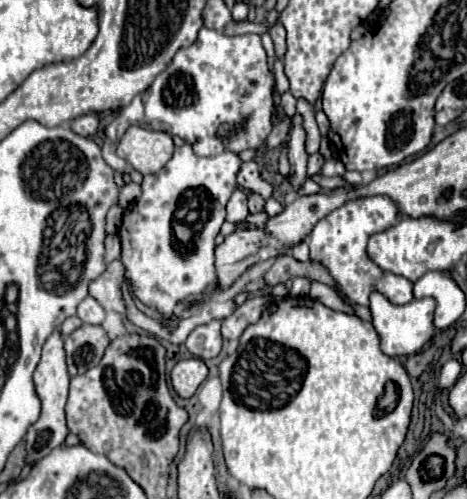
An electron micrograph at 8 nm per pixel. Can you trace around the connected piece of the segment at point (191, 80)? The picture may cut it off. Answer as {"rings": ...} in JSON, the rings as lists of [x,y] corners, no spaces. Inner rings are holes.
{"rings":[[[201,28],[197,40],[175,54],[169,66],[153,80],[153,84],[137,94],[129,106],[125,106],[119,116],[105,128],[103,160],[117,172],[127,170],[127,162],[117,156],[117,144],[125,130],[133,124],[165,130],[171,136],[179,136],[193,144],[199,156],[213,156],[221,150],[243,152],[245,148],[263,150],[263,140],[273,130],[273,88],[275,78],[267,68],[267,56],[257,34],[225,36],[211,28]],[[247,120],[247,124],[243,124]],[[229,122],[233,126],[233,136],[229,142],[215,138],[217,128]]]}

